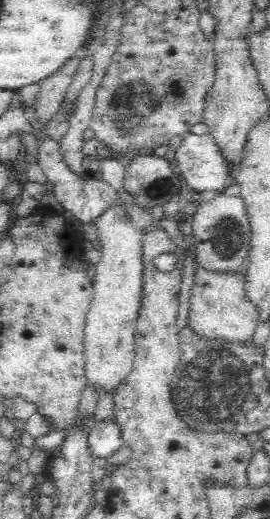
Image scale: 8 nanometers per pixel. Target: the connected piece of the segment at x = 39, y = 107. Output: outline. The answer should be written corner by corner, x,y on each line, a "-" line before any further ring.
83,41
79,45
79,49
57,71
53,71
49,77
45,77
43,81
39,82
40,89
36,95
34,108
36,109
36,116
42,122
45,123
58,111
85,52
85,41

